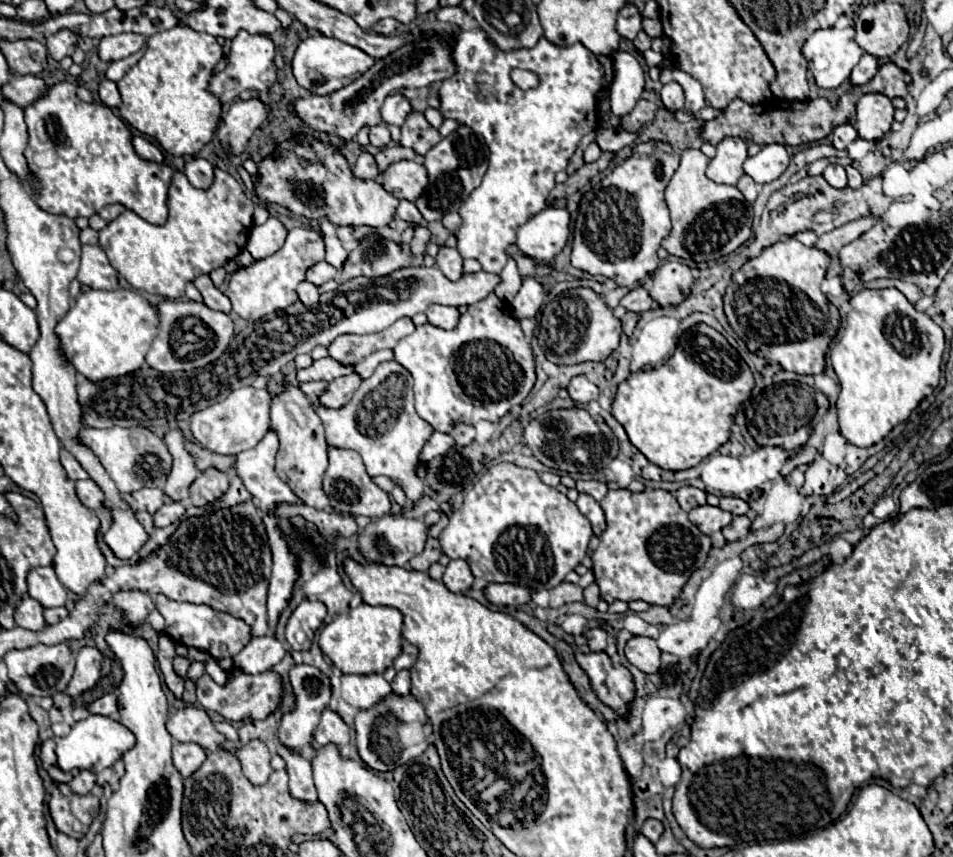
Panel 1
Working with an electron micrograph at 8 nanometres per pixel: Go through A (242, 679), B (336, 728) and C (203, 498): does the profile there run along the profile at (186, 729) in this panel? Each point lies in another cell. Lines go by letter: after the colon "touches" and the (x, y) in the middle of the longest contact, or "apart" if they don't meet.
A: touches (202, 707)
B: apart
C: apart

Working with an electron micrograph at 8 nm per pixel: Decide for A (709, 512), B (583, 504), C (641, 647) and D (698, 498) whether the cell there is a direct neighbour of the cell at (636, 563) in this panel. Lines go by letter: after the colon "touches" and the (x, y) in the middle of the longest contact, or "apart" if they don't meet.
A: touches (695, 525)
B: touches (604, 517)
C: apart
D: touches (678, 503)

